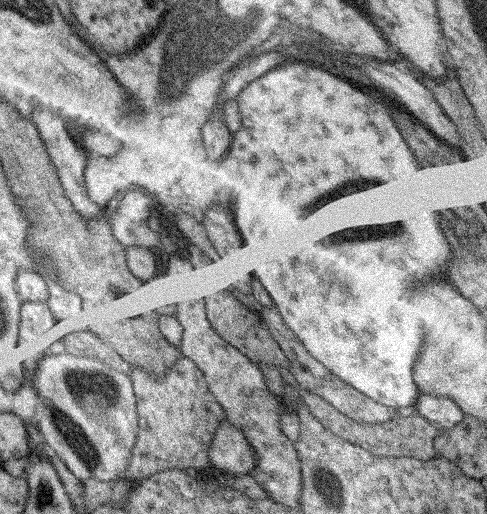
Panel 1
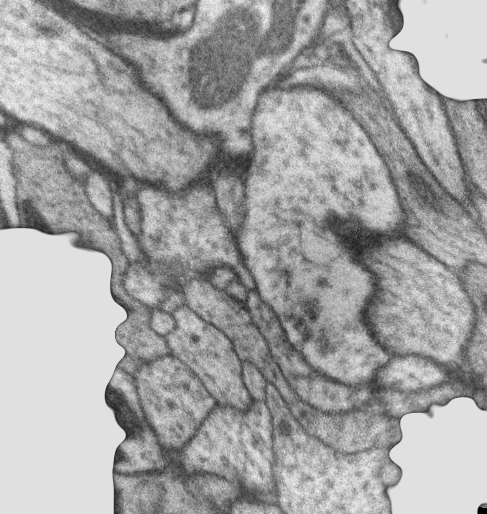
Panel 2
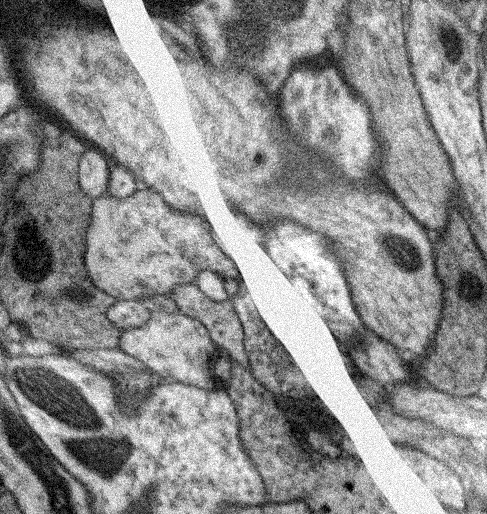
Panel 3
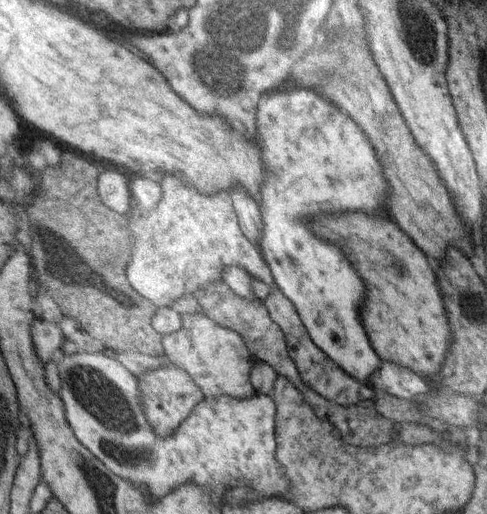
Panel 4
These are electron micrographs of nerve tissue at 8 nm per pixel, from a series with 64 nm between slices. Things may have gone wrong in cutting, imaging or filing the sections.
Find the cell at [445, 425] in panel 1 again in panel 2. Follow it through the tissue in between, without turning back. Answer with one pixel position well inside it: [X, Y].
[413, 373]

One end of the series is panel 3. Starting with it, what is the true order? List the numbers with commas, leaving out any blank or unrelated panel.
3, 4, 2, 1

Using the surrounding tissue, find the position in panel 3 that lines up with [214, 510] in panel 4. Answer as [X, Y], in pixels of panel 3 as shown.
[175, 510]

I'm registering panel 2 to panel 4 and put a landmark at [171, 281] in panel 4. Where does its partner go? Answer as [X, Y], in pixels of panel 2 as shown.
[163, 287]

